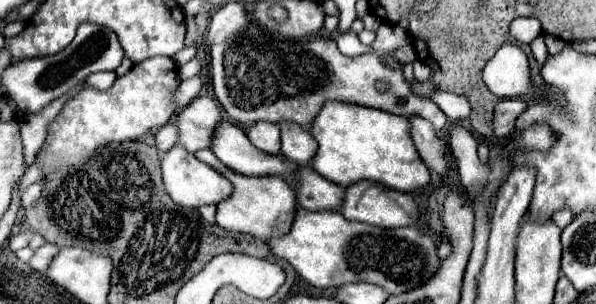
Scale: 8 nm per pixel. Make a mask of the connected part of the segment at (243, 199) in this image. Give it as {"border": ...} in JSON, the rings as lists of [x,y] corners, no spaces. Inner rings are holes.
{"border":[[[200,150],[200,152],[196,152],[196,156],[200,160],[204,160],[206,164],[212,164],[212,168],[216,168],[218,172],[224,172],[224,176],[228,176],[228,180],[232,180],[232,184],[234,184],[234,194],[228,200],[218,204],[218,214],[216,214],[218,226],[222,226],[224,230],[250,234],[260,240],[278,238],[278,236],[284,236],[290,232],[292,222],[296,218],[296,208],[298,208],[296,192],[292,186],[288,186],[284,180],[280,180],[276,176],[264,176],[264,178],[240,176],[240,174],[232,172],[230,168],[224,168],[224,164],[214,156],[212,150]]]}

